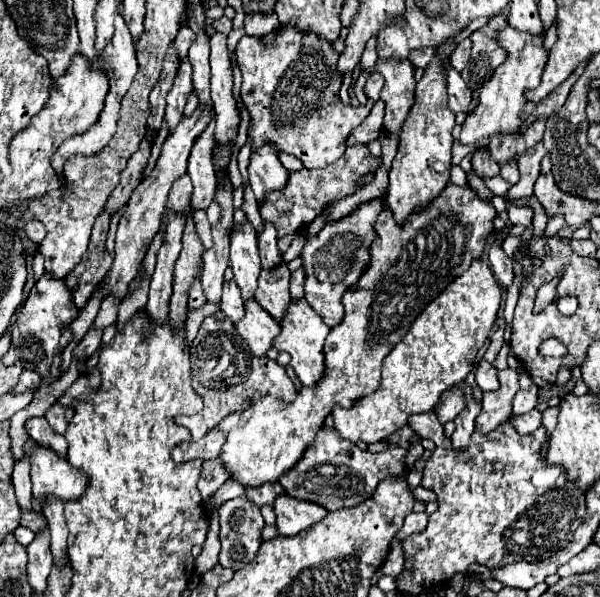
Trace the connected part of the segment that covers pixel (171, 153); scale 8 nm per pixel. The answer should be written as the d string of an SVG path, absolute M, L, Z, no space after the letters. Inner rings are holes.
M201 105L203 109L197 109L193 111L189 117L183 117L179 121L179 125L169 133L169 137L165 139L163 143L163 149L161 149L161 155L157 159L157 165L155 169L151 171L149 177L145 177L133 191L123 215L121 215L121 221L119 221L119 227L117 227L117 237L115 237L115 255L113 255L113 265L111 269L107 271L101 287L103 287L103 297L119 297L123 299L129 291L129 283L137 277L137 271L139 271L139 265L153 241L153 237L157 235L159 231L159 225L161 225L161 215L165 211L165 203L167 203L167 195L169 195L169 189L173 185L173 181L177 181L185 171L187 171L187 159L189 159L189 151L195 143L195 139L205 131L205 127L209 125L209 121L213 119L213 111L211 111L211 105Z

